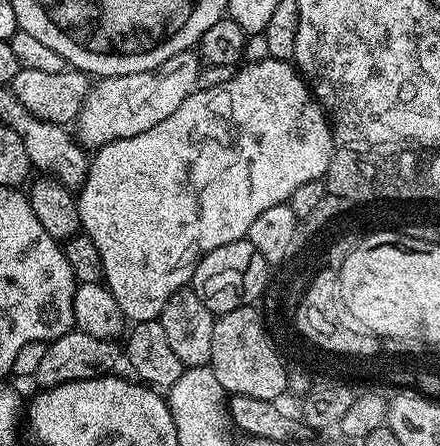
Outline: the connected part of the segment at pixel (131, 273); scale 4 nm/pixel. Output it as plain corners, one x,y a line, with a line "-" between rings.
271,57
263,58
257,63
245,62
233,73
230,81
226,81
226,85
214,85
214,89
197,89
190,97
186,97
186,101
182,101
182,105
178,105
178,109
174,109
174,113
170,113
170,117
166,117
166,121
158,121
154,129
146,129
146,133
138,133
138,137
126,137
107,143
91,156
88,176
76,195
80,226
83,234
88,234
89,241
96,246
96,251
100,254
100,263
104,266
103,282
124,310
125,320
145,323
151,319
159,319
166,301
191,280
196,272
196,264
203,255
222,245
230,245
245,238
250,225
254,225
254,220
261,213
266,213
266,209
279,203
288,203
298,185
306,185
306,181
325,178
334,150
332,124
328,122
323,107
312,96
312,90
305,83
304,76
291,62

